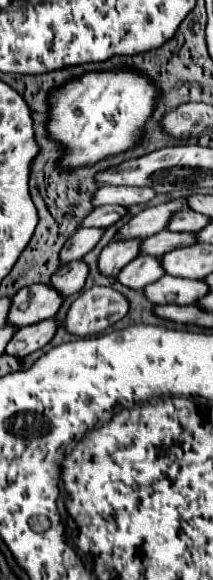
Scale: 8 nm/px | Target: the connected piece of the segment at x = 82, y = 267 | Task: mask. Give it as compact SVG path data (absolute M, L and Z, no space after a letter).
M72 261L72 263L58 267L58 271L50 279L50 287L56 289L62 297L68 297L72 293L78 293L84 287L86 277L88 277L86 263L84 261Z

